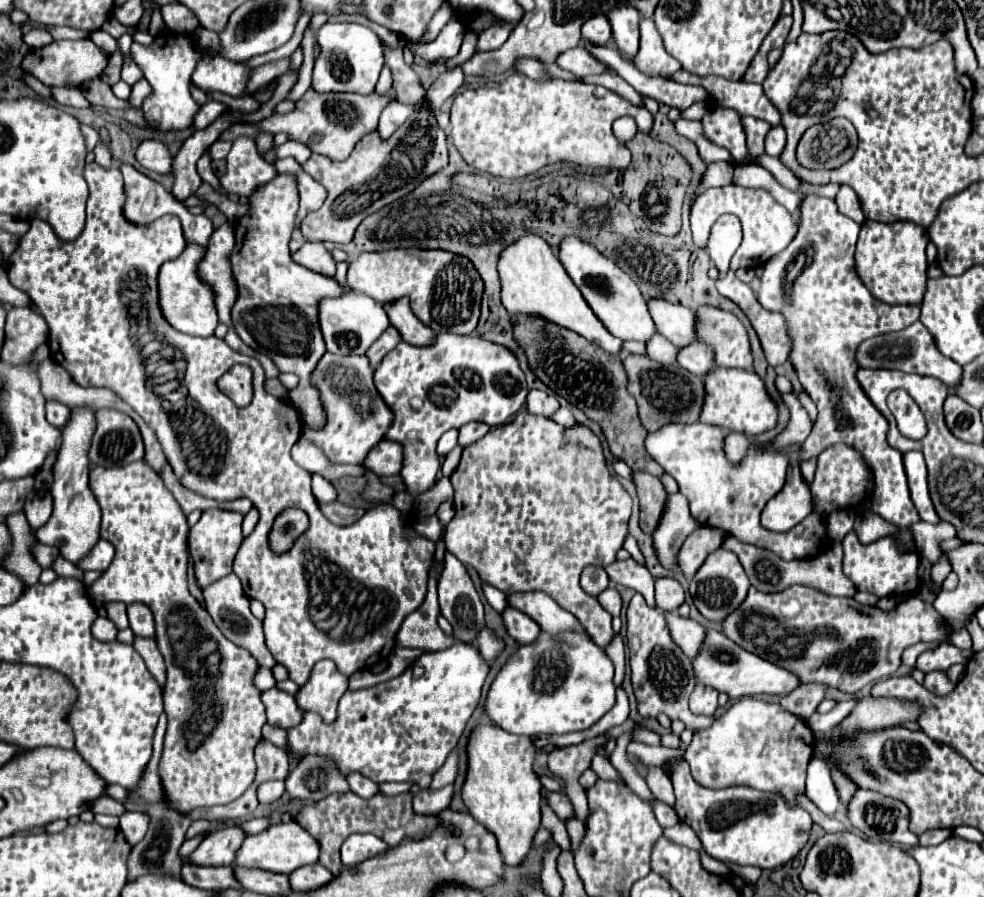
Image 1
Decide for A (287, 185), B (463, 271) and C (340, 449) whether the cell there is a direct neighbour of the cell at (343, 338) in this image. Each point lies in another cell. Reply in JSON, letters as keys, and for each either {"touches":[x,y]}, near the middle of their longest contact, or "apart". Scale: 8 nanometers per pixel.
{"A":{"touches":[318,316]},"B":{"touches":[365,294]},"C":{"touches":[344,355]}}

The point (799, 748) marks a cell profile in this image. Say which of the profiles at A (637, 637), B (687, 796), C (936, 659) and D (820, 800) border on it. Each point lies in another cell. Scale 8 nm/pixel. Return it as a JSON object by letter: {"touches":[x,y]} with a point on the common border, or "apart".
{"A":{"touches":[707,728]},"B":{"touches":[735,784]},"C":"apart","D":{"touches":[806,770]}}

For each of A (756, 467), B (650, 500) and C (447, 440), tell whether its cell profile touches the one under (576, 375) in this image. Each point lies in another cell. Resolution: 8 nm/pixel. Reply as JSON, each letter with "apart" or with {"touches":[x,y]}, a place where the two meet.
{"A":{"touches":[651,455]},"B":{"touches":[648,473]},"C":"apart"}

